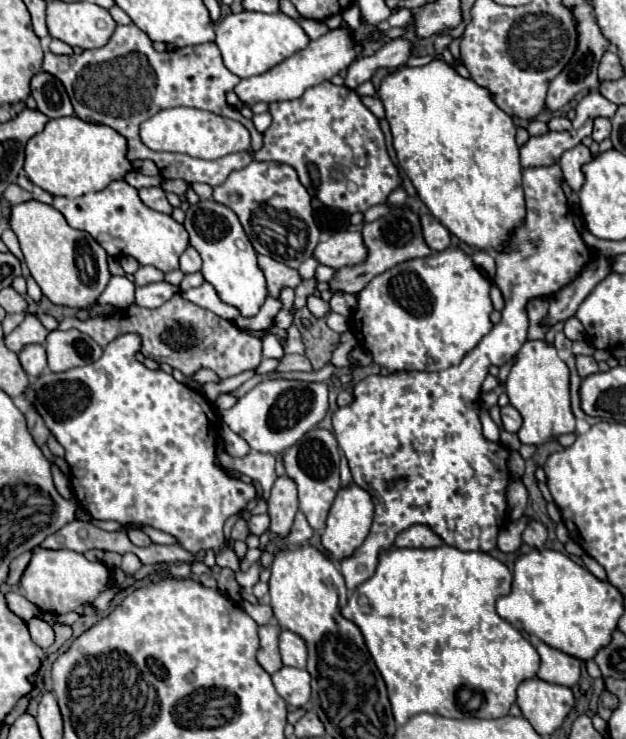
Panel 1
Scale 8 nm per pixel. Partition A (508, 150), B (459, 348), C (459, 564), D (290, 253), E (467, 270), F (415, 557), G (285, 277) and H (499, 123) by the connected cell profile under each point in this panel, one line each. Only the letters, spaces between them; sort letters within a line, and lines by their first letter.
A H
B E
C F
D
G

